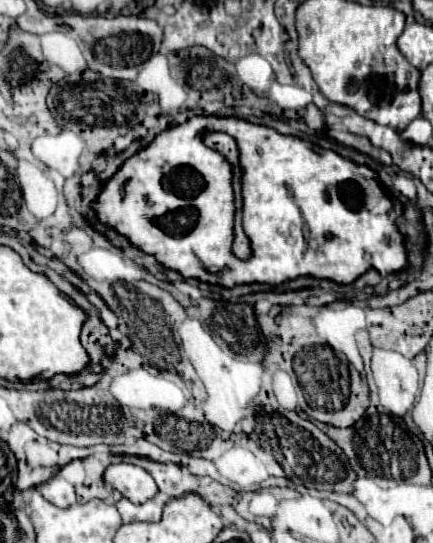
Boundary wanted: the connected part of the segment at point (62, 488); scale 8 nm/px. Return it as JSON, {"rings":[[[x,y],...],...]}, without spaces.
{"rings":[[[53,477],[53,479],[49,479],[47,483],[43,483],[39,491],[41,491],[41,495],[43,495],[47,501],[51,501],[53,505],[57,505],[57,507],[61,507],[61,509],[67,509],[67,507],[71,507],[71,505],[77,503],[73,485],[67,483],[65,479],[59,479],[59,477]]]}

